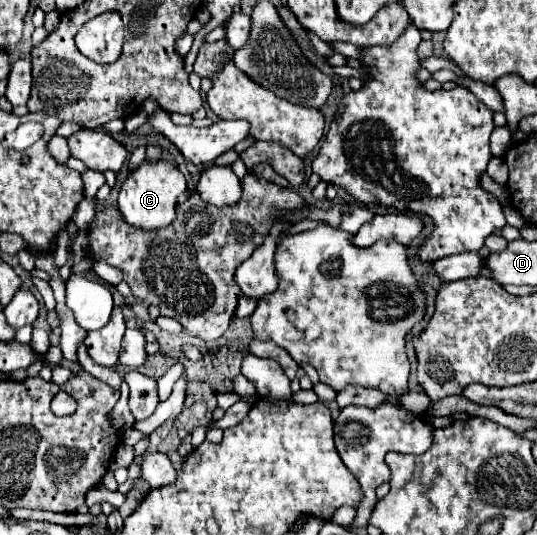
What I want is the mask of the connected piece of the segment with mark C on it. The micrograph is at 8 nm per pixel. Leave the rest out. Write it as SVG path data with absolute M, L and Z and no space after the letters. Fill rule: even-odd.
M142 162L138 170L128 174L126 182L122 184L118 208L122 212L124 222L144 230L160 230L170 226L176 220L176 206L186 200L188 186L182 172L170 162Z

